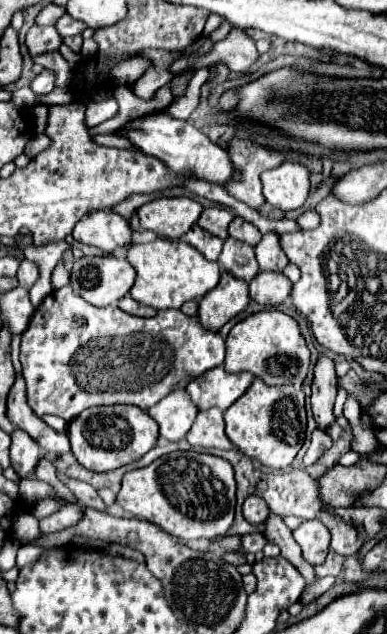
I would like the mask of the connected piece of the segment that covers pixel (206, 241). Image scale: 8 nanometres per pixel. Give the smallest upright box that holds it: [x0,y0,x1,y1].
[181,224,223,262]

